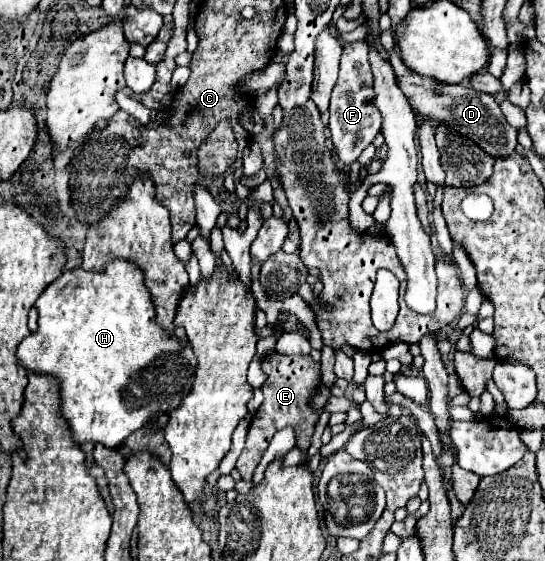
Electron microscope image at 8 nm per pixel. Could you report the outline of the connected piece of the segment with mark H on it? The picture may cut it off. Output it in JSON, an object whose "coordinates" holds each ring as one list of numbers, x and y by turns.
{"coordinates":[[112,261,104,273,72,269,50,283,36,301,38,331,28,335,16,351,18,365,28,371,40,371,58,379,60,413,68,423,74,443,95,441,116,448,130,433,144,427,156,413,168,413,178,407,182,393,190,391,194,377,194,355,190,345,182,347,176,337,164,333,154,321,154,305,144,287,138,267,128,261]]}

